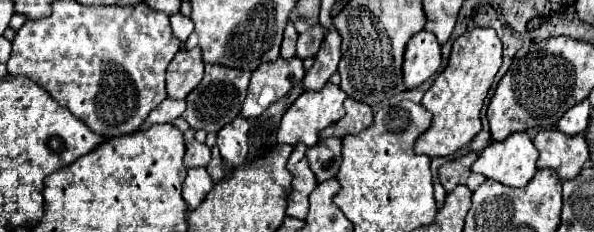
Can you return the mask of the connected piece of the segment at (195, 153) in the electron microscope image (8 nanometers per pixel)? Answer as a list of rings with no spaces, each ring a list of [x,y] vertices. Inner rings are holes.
[[[197,140],[187,144],[187,152],[185,152],[185,166],[187,168],[197,168],[197,166],[207,166],[211,160],[211,150],[205,144],[199,144]]]

